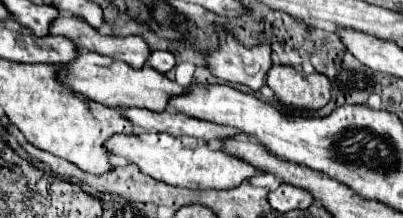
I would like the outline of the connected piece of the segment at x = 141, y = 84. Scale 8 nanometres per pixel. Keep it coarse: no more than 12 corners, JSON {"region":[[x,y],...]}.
{"region":[[79,51],[63,81],[107,107],[161,113],[185,87]]}

